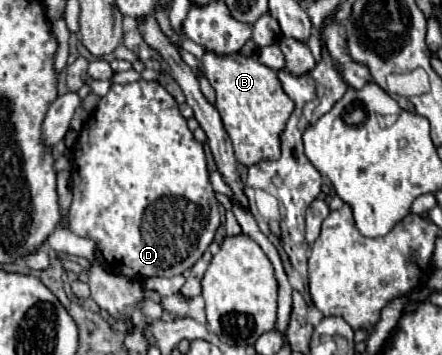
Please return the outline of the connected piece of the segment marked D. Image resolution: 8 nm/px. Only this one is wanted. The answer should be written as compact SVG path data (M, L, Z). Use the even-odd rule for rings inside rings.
M159 82L111 84L111 90L99 100L73 146L71 178L73 204L69 208L69 228L77 236L93 238L107 264L127 278L169 278L187 272L203 256L219 228L219 202L209 182L203 146L195 144L177 102Z

